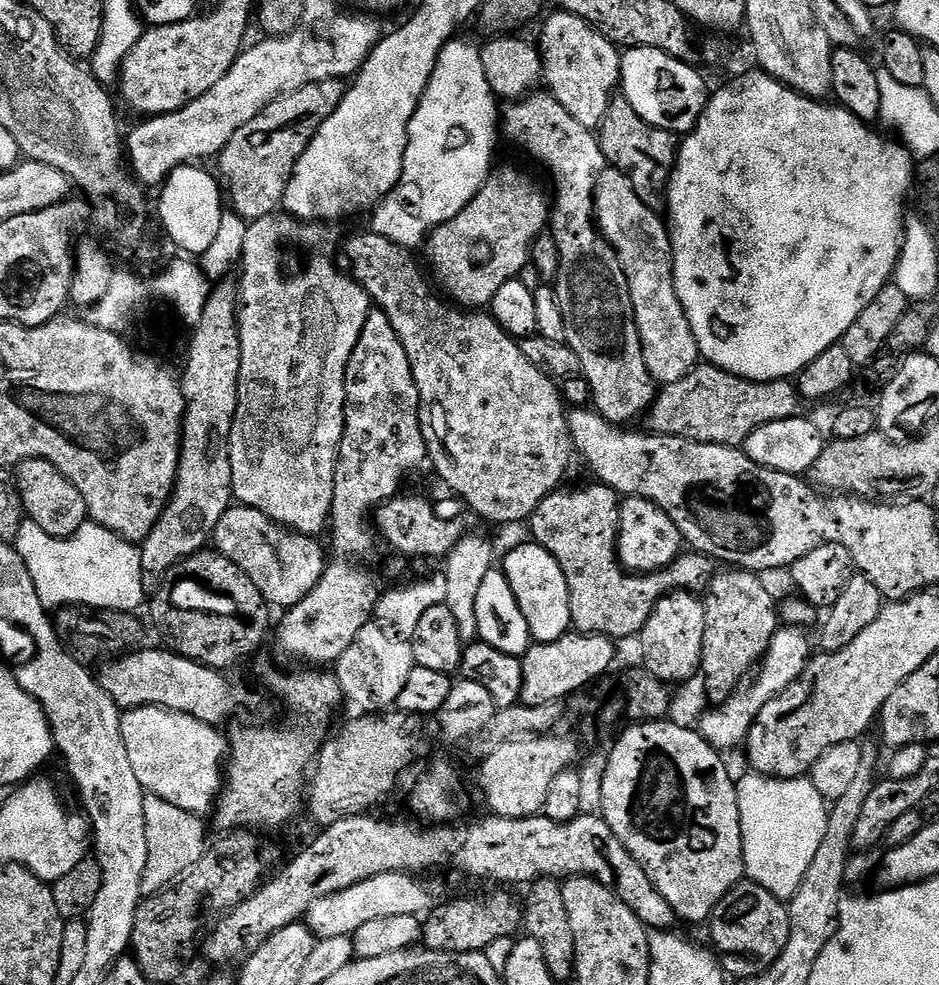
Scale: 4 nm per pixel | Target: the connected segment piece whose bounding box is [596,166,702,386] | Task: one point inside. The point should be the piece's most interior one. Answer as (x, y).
(638, 235)

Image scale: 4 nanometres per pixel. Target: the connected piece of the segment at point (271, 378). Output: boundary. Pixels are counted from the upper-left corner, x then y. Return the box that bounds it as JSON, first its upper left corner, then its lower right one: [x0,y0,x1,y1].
[230,214,374,537]

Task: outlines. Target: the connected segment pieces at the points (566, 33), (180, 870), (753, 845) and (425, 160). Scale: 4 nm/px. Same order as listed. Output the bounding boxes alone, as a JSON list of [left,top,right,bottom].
[[538,10,621,129],[142,795,209,897],[736,771,829,902],[370,38,498,250]]

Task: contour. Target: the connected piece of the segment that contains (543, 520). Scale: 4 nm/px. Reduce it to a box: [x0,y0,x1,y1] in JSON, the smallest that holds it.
[530,483,718,642]

